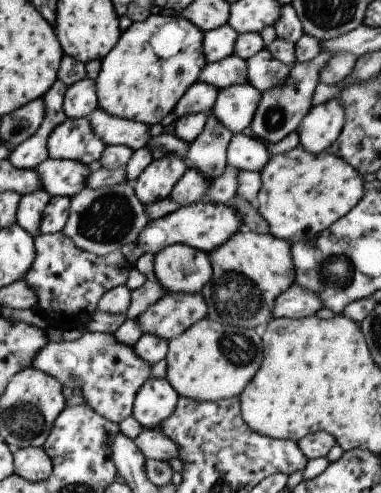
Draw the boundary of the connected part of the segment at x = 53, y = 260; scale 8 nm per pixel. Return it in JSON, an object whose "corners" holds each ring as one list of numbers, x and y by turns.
{"corners":[[62,231,39,234,33,238,33,245,35,257,22,280,36,295,34,309,61,331,86,327,96,311,98,299,107,290,124,285,128,271,133,267,120,250,96,256,80,250]]}

